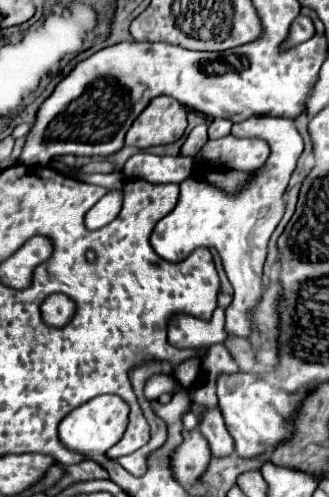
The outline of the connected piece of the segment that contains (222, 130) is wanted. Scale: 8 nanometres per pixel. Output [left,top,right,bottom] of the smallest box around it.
[209,119,233,139]

